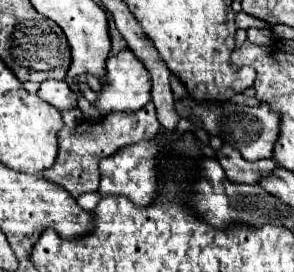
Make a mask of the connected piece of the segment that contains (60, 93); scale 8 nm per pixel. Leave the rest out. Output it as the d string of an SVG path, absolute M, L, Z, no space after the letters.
M46 80L40 84L38 96L52 104L58 110L68 110L76 106L76 94L68 88L68 84L64 80Z

